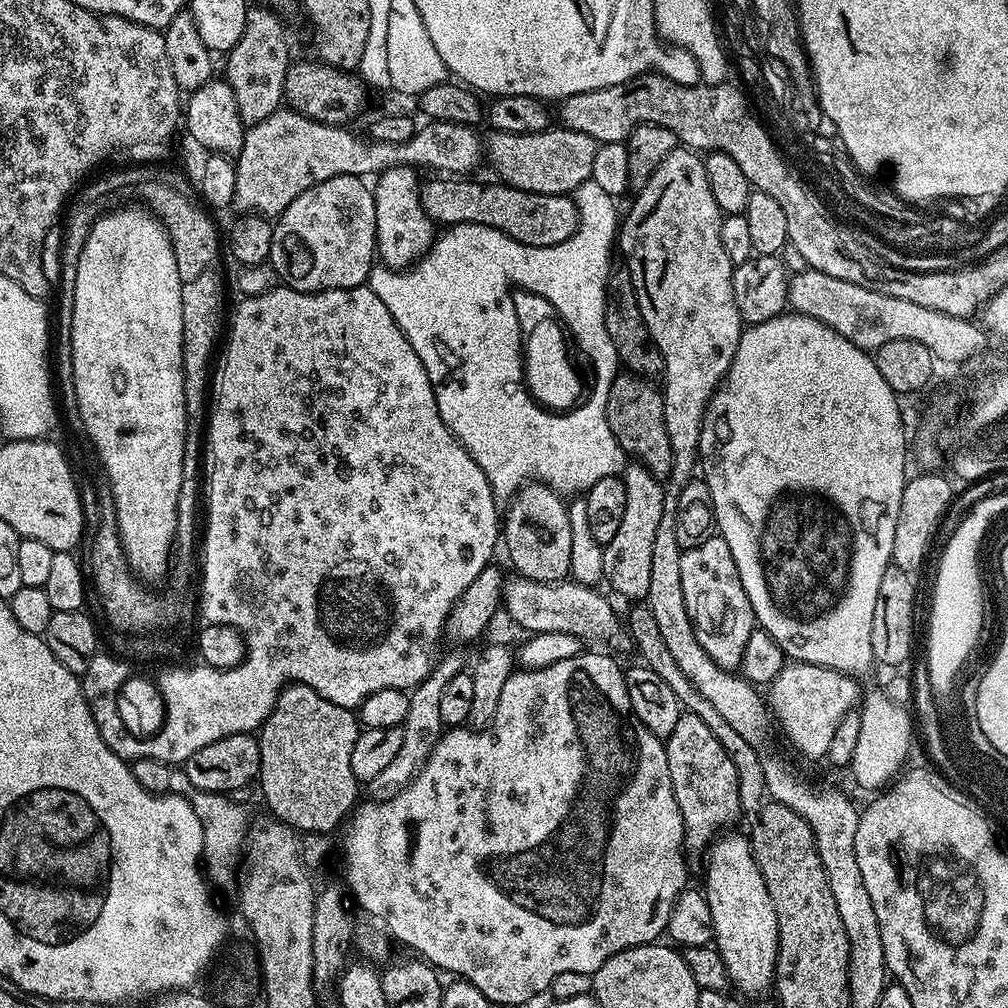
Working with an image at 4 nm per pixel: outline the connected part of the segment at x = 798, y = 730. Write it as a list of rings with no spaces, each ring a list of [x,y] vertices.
[[[785,663],[780,673],[773,678],[766,692],[771,711],[784,723],[792,744],[804,756],[823,761],[830,750],[834,730],[847,712],[861,703],[862,691],[847,672],[823,668],[817,664]]]

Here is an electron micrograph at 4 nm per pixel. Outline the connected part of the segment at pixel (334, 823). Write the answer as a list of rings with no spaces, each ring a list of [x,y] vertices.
[[[289,683],[282,691],[280,697],[276,700],[276,705],[272,708],[272,713],[264,719],[263,724],[258,729],[258,739],[260,741],[260,774],[258,785],[260,792],[264,795],[264,800],[268,803],[268,808],[273,817],[279,820],[281,824],[288,825],[289,828],[300,834],[332,834],[332,831],[339,829],[345,823],[346,817],[357,807],[356,788],[358,782],[354,778],[354,770],[350,770],[350,754],[354,754],[354,742],[360,737],[362,731],[358,723],[358,716],[351,708],[343,708],[310,690],[310,686],[305,684]]]

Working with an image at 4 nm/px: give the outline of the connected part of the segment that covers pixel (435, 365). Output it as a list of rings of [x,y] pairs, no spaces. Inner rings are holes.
[[[592,179],[582,182],[576,188],[574,199],[580,221],[578,230],[573,236],[566,238],[566,242],[558,242],[554,246],[530,246],[523,240],[510,238],[499,232],[497,228],[491,228],[485,224],[453,224],[437,235],[432,242],[432,247],[411,268],[397,270],[376,266],[373,267],[366,281],[367,287],[372,288],[374,294],[378,294],[378,298],[382,298],[386,310],[390,310],[396,325],[400,327],[402,334],[406,334],[410,346],[414,346],[414,354],[418,354],[418,358],[422,358],[422,366],[426,366],[426,374],[432,383],[434,398],[438,402],[438,414],[442,418],[442,422],[446,422],[446,426],[452,431],[457,442],[467,450],[470,458],[474,458],[474,462],[478,462],[478,466],[482,466],[482,474],[486,474],[492,487],[492,493],[500,502],[515,496],[529,482],[542,483],[548,488],[553,488],[555,492],[565,498],[576,498],[602,478],[620,476],[626,467],[626,453],[618,446],[618,442],[610,430],[610,422],[606,418],[606,398],[610,398],[610,386],[618,375],[621,363],[620,359],[616,357],[616,347],[606,330],[604,321],[608,278],[614,271],[612,252],[614,256],[614,245],[618,240],[618,229],[622,223],[622,216],[619,211],[616,213],[617,197],[606,194],[606,190],[602,190],[602,186],[598,186],[598,182],[594,182]],[[512,284],[517,284],[517,289],[520,290],[536,288],[536,292],[544,292],[544,296],[548,296],[548,300],[552,300],[552,304],[556,304],[556,312],[564,312],[564,316],[560,320],[568,320],[568,324],[572,324],[572,332],[576,332],[576,340],[580,340],[580,348],[584,348],[584,368],[588,368],[588,380],[592,380],[592,396],[588,396],[588,404],[584,404],[584,408],[580,408],[580,412],[572,412],[572,416],[544,416],[544,412],[536,412],[536,408],[532,408],[532,404],[528,404],[528,396],[524,396],[524,391],[520,388],[520,360],[516,360],[516,335],[522,331],[522,324],[520,325],[520,320],[516,317],[516,304],[512,301]]]

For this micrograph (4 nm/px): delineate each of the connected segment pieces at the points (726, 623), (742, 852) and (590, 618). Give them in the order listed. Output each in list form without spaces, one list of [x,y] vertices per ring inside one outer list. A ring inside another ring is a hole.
[[[720,535],[711,536],[702,546],[683,549],[682,594],[686,594],[686,610],[702,650],[706,650],[718,666],[739,669],[750,634],[758,625],[750,598],[746,598],[746,590],[742,590],[742,578],[738,578],[738,566],[734,566],[730,546],[726,546]]]
[[[721,834],[712,841],[707,849],[708,856],[708,873],[704,876],[704,884],[702,883],[702,891],[704,897],[708,900],[710,906],[710,918],[714,918],[714,946],[722,954],[722,962],[726,962],[726,970],[728,971],[728,979],[731,987],[737,993],[745,992],[748,996],[764,996],[773,991],[774,981],[776,978],[776,959],[778,958],[778,914],[774,914],[774,902],[770,902],[770,890],[766,890],[766,882],[762,878],[762,870],[758,870],[758,862],[752,853],[752,845],[747,835],[728,836],[729,834]]]
[[[517,575],[516,580],[505,579],[502,593],[502,608],[520,628],[525,628],[525,633],[561,632],[574,634],[585,645],[604,646],[611,640],[622,636],[622,620],[616,617],[612,604],[595,587],[577,584],[575,582],[534,582],[527,580],[522,575]]]

